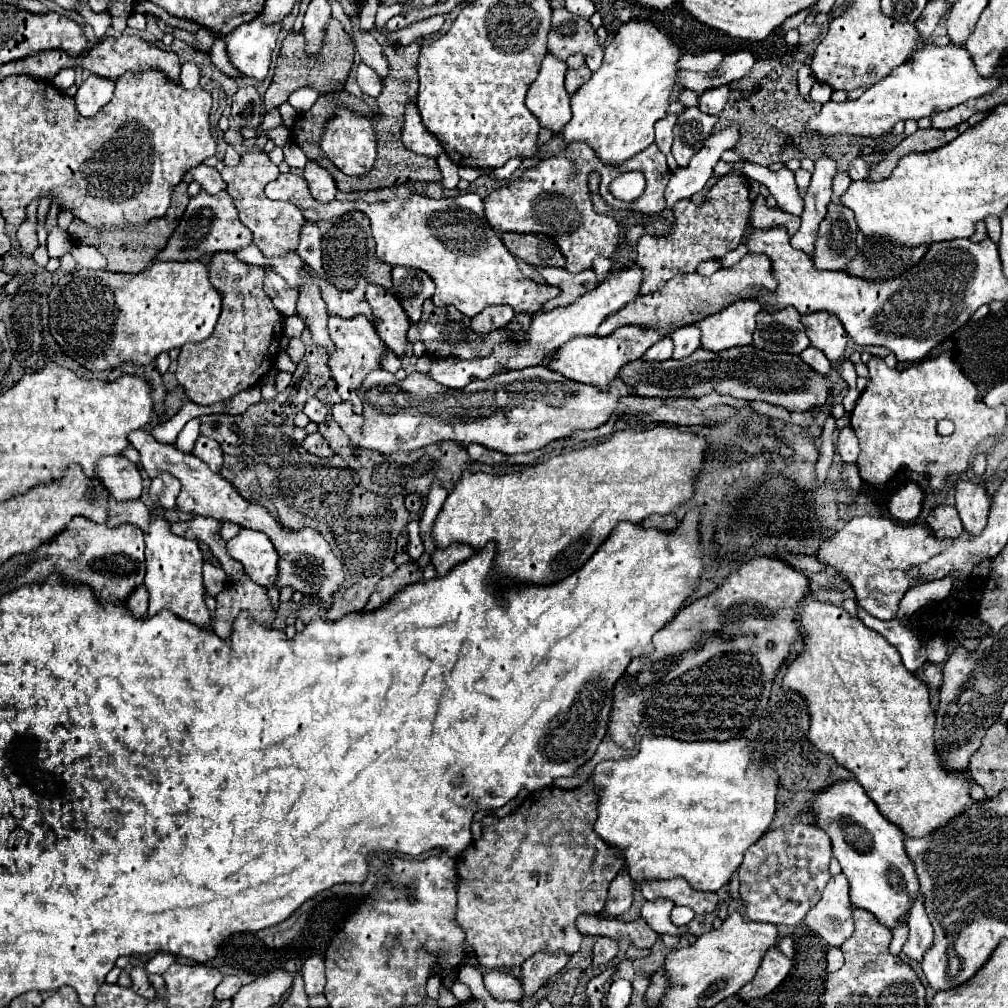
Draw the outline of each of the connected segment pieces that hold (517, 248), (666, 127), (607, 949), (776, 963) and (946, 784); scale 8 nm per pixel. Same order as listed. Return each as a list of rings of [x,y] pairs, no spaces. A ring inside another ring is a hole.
[[[502,234],[504,246],[520,260],[530,266],[556,266],[562,268],[566,264],[564,256],[560,254],[556,242],[544,234]]]
[[[668,114],[664,120],[660,120],[656,124],[656,146],[660,148],[662,154],[670,152],[670,146],[672,146],[672,128],[674,128],[676,120],[678,120],[676,114]]]
[[[598,938],[594,944],[594,966],[608,966],[618,954],[618,942],[608,938]]]
[[[770,948],[758,968],[758,974],[754,976],[752,982],[748,982],[746,986],[740,988],[738,996],[742,1000],[748,998],[764,998],[766,994],[770,994],[790,972],[792,962],[790,958],[786,958],[778,948]]]
[[[804,602],[800,606],[800,634],[802,650],[796,652],[780,684],[782,690],[796,692],[806,702],[810,714],[810,744],[848,768],[882,816],[912,838],[922,838],[946,826],[954,816],[970,808],[970,804],[974,804],[970,796],[970,784],[974,782],[970,770],[950,772],[938,758],[934,742],[936,716],[930,708],[928,688],[904,668],[898,650],[844,608],[824,602]]]

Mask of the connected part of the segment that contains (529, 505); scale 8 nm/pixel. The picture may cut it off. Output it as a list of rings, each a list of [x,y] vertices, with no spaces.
[[[656,424],[644,430],[618,430],[606,442],[562,452],[550,460],[528,466],[520,474],[484,474],[484,472],[464,472],[460,482],[448,494],[442,512],[434,522],[436,546],[444,548],[452,542],[464,542],[480,550],[486,542],[494,540],[498,544],[496,570],[502,588],[520,582],[532,584],[554,584],[572,572],[576,572],[610,536],[618,522],[628,520],[640,524],[650,514],[670,514],[694,496],[694,484],[708,458],[708,440],[692,434],[680,432],[676,426]]]

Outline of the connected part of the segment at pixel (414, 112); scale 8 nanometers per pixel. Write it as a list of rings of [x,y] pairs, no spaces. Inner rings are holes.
[[[408,104],[408,108],[406,108],[406,124],[402,130],[402,142],[406,148],[410,148],[412,152],[422,154],[422,156],[434,156],[436,158],[444,152],[440,142],[422,124],[416,104]]]

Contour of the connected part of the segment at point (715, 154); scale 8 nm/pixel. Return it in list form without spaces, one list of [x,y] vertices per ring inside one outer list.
[[[730,122],[726,128],[722,128],[720,132],[712,134],[706,140],[704,148],[692,156],[688,168],[676,168],[664,190],[668,208],[672,208],[678,200],[690,198],[696,192],[700,192],[706,186],[708,178],[712,176],[712,168],[720,160],[722,152],[734,148],[738,138],[740,138],[740,126],[736,122]]]

